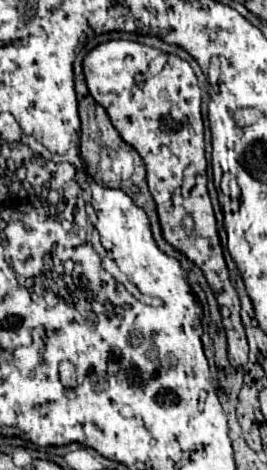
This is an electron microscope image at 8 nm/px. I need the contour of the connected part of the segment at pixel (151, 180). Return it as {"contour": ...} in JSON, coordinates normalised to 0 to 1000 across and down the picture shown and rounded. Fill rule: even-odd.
{"contour":[[[404,85],[382,89],[375,98],[360,98],[337,115],[322,115],[315,123],[315,162],[322,162],[322,179],[330,191],[345,200],[345,209],[397,230],[427,272],[449,281],[457,298],[479,302],[487,311],[502,311],[517,319],[517,328],[532,332],[539,349],[547,349],[547,383],[562,413],[584,430],[584,451],[592,451],[592,468],[599,468],[599,485],[607,485],[607,502],[629,519],[644,519],[667,536],[682,536],[712,557],[727,557],[772,587],[816,651],[824,651],[824,668],[831,668],[831,689],[854,715],[854,766],[869,779],[906,779],[929,766],[929,728],[921,728],[921,711],[914,711],[914,689],[899,681],[899,638],[891,626],[869,606],[846,557],[839,557],[839,540],[831,540],[831,521],[813,489],[809,464],[801,464],[801,447],[794,447],[794,430],[772,404],[772,336],[764,336],[764,264],[757,264],[757,243],[749,243],[749,187],[742,187],[742,170],[727,149],[712,145],[712,136],[682,123],[667,123],[659,115],[629,115],[629,128],[614,136],[614,149],[599,149],[592,157],[554,153],[562,132],[599,115],[599,106],[517,94],[517,89],[487,89],[487,85]],[[697,349],[734,349],[742,357],[742,391],[712,404],[704,421],[682,421],[674,400],[682,400],[682,366],[697,357]]]}

